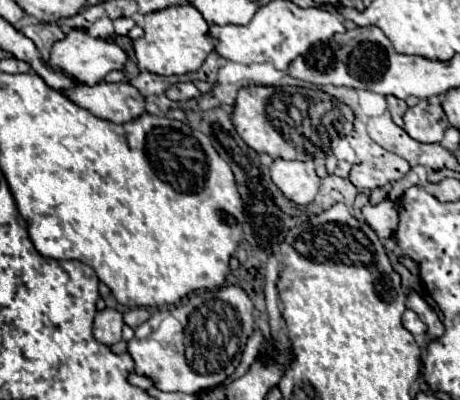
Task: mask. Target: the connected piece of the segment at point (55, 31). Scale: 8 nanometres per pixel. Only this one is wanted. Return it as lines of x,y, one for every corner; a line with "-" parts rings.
45,22
23,26
23,28
19,28
19,32
23,36
27,36
29,40
33,40
33,44
39,48
39,52
41,52
41,56
43,56
45,62
49,60
49,52
51,52
53,42
65,38
63,30
57,24
45,24

